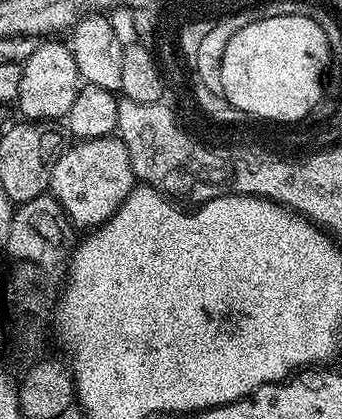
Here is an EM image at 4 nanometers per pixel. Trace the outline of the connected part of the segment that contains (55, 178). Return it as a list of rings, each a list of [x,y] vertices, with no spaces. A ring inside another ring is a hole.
[[[119,136],[96,137],[65,148],[52,168],[51,196],[68,214],[73,226],[99,227],[116,214],[118,206],[133,190],[133,171],[130,155]]]

